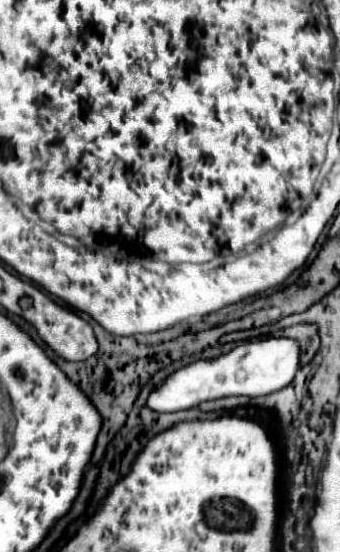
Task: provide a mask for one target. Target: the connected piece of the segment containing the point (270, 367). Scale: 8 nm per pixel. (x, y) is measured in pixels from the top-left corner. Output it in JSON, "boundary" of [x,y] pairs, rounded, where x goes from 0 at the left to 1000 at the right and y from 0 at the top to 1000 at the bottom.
{"boundary":[[[785,614],[738,618],[691,629],[668,643],[621,654],[574,654],[526,672],[515,672],[479,697],[438,716],[438,737],[450,745],[538,745],[585,737],[603,726],[632,726],[656,719],[768,719],[797,716],[844,701],[879,665],[879,625],[856,614]]]}

